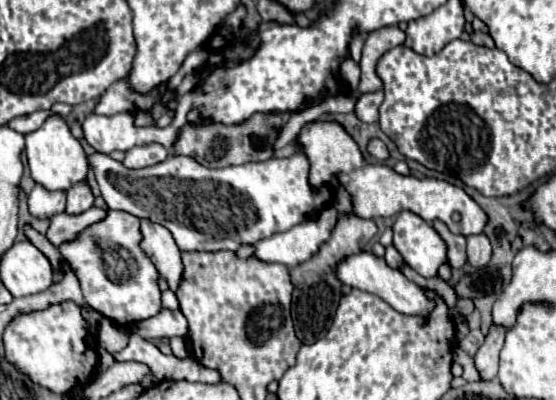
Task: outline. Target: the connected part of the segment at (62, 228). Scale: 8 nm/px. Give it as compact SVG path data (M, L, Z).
M92 206L90 210L86 210L82 214L68 214L68 212L54 214L50 218L46 238L54 246L60 246L62 242L74 238L74 234L80 234L86 226L90 226L90 222L98 222L98 218L102 218L102 214L106 214L106 210L96 208L96 206Z

